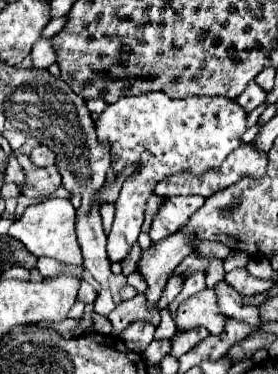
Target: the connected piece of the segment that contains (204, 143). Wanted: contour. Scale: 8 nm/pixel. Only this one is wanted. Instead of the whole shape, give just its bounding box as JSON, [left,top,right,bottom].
[96,93,246,263]

